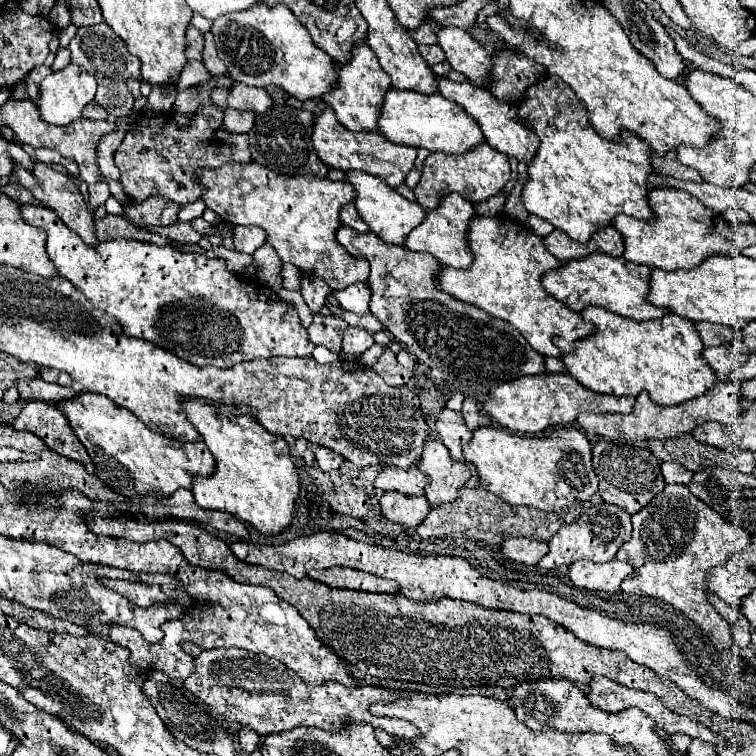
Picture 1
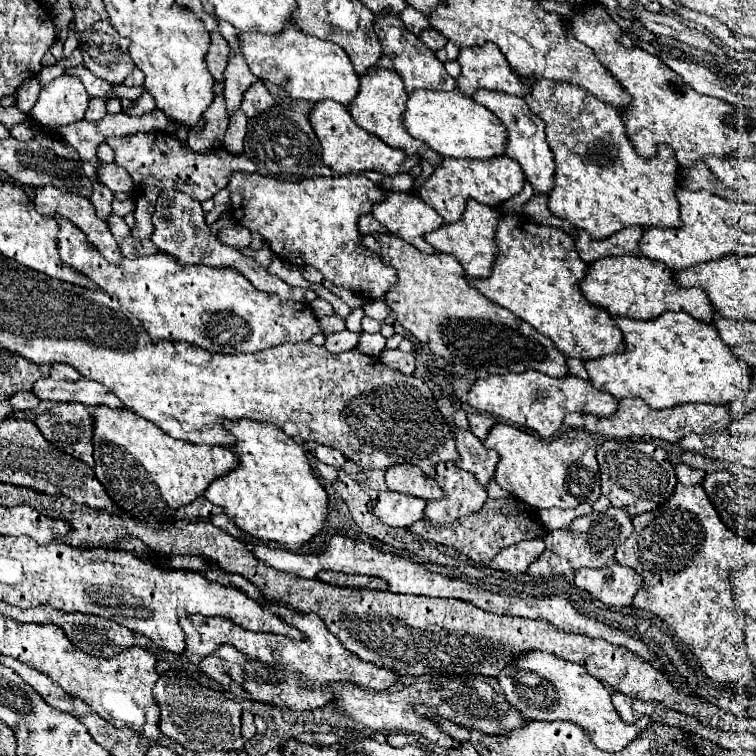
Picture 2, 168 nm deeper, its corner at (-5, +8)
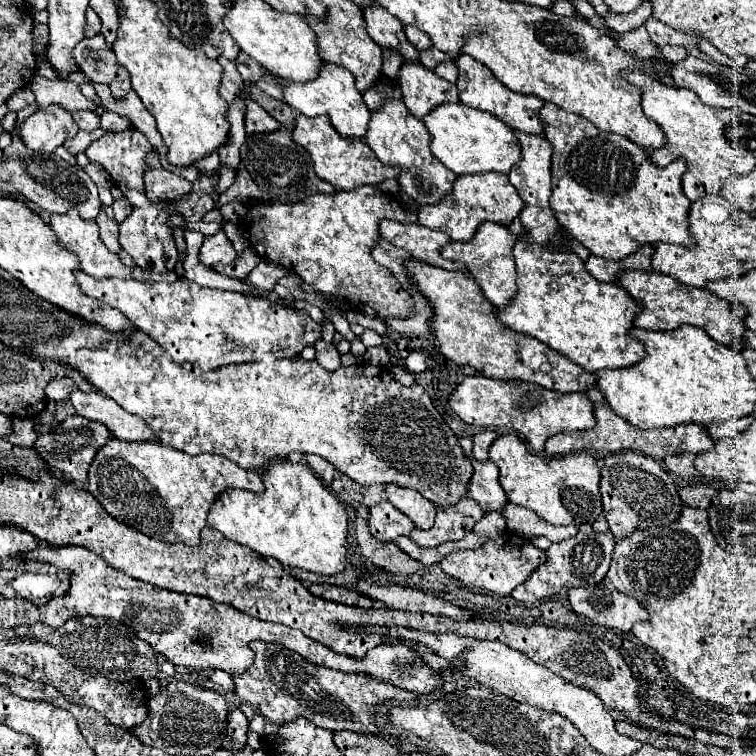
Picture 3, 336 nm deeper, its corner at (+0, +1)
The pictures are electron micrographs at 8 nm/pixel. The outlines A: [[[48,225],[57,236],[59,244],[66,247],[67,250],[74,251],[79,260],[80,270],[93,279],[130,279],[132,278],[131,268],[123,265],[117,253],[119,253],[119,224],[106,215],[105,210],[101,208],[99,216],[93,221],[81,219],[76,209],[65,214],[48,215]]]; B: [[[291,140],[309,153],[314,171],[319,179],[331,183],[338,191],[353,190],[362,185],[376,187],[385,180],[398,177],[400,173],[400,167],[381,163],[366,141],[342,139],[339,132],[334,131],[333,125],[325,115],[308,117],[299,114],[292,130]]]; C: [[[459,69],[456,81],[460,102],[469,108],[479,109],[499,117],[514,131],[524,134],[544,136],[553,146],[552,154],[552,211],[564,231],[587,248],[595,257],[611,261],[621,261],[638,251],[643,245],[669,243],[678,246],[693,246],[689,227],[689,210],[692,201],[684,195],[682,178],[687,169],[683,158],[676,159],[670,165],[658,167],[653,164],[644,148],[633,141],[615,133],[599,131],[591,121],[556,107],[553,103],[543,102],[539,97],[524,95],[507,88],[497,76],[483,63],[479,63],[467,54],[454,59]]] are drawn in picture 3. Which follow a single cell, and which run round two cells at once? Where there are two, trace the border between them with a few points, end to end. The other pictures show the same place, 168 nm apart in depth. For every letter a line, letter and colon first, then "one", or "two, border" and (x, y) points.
A: two, border (94, 220), (99, 229), (100, 239), (116, 254)
B: one
C: two, border (545, 102), (539, 112), (539, 119), (544, 124), (544, 135)

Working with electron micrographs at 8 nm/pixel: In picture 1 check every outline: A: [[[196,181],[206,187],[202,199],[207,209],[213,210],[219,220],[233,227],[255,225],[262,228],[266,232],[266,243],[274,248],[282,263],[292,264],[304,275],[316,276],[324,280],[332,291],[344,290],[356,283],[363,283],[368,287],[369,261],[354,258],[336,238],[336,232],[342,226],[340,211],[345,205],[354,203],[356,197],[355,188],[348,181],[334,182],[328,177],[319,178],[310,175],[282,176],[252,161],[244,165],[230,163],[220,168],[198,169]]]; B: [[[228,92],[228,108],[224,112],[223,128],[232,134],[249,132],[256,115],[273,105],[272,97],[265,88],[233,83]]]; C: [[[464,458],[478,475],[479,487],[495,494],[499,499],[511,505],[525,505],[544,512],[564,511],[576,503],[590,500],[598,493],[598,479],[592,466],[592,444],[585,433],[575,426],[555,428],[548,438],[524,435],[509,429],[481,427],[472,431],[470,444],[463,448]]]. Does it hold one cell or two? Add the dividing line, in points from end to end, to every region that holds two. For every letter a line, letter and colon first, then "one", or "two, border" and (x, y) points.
A: one
B: two, border (228, 108), (233, 107), (243, 111), (252, 111), (256, 114)
C: one

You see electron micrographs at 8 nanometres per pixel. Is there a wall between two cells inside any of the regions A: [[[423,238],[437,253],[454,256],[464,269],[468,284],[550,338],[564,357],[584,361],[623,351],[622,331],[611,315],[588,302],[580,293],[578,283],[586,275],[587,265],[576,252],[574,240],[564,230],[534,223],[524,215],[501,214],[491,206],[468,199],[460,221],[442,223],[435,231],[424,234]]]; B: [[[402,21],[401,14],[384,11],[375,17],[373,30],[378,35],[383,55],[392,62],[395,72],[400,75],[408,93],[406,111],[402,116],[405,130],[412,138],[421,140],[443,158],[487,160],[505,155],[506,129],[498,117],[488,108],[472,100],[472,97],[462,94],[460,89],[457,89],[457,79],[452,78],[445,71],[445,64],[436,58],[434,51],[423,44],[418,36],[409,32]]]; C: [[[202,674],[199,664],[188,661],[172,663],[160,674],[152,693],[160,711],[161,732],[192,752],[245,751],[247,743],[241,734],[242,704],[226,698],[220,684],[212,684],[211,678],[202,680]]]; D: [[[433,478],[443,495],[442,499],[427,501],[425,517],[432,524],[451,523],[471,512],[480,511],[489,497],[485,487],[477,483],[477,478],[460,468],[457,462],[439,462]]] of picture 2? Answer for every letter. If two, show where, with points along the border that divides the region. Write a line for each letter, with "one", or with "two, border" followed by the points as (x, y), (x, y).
A: two, border (502, 214), (497, 219), (495, 227), (496, 252), (490, 273), (483, 278), (467, 277)
B: two, border (456, 89), (435, 90), (418, 88), (408, 93)
C: one
D: one

